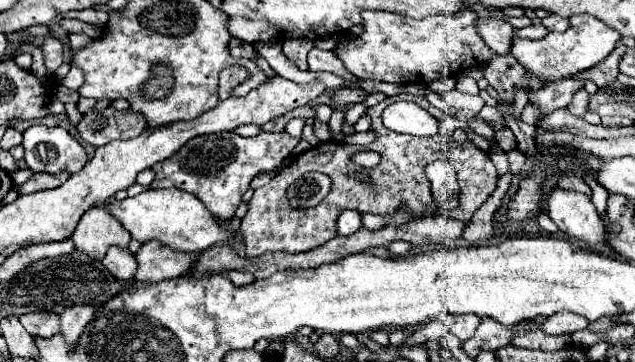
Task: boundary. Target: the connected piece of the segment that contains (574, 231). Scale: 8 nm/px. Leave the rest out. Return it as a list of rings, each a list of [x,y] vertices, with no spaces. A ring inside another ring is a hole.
[[[553,189],[545,201],[547,215],[571,239],[583,241],[589,247],[605,243],[605,225],[589,197],[575,191]]]

